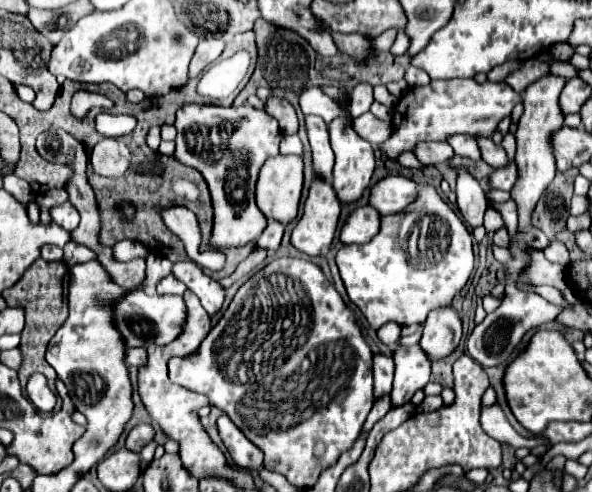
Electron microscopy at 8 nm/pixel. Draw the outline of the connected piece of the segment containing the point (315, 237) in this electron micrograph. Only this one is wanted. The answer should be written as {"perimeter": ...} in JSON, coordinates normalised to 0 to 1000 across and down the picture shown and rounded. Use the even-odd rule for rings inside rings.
{"perimeter":[[[532,356],[512,417],[512,437],[495,465],[492,494],[519,518],[542,518],[566,482],[573,433],[576,409],[559,368]]]}

